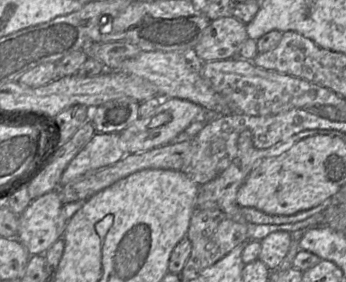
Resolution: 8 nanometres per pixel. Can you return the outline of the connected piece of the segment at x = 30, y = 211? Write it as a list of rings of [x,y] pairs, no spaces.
[[[57,190],[34,200],[19,215],[17,239],[31,255],[43,255],[58,239],[66,226],[63,204]]]

